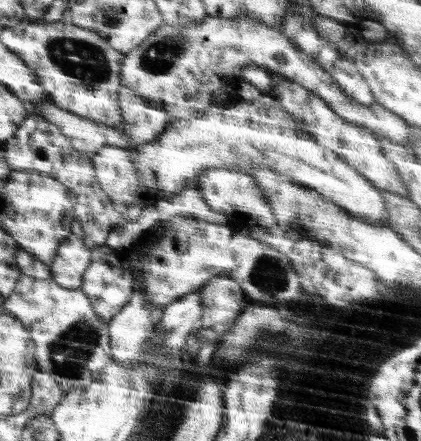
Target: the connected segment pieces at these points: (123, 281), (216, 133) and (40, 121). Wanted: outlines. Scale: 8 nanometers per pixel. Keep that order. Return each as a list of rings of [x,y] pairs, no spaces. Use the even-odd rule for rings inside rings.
[[[108,246],[91,248],[90,265],[84,274],[83,286],[80,287],[80,290],[90,299],[93,309],[106,324],[112,317],[122,312],[123,306],[134,296],[134,279],[131,268],[128,268],[130,262],[126,264],[120,258],[124,256],[116,256],[116,250]]]
[[[262,96],[250,104],[236,104],[236,106],[232,104],[224,107],[224,110],[212,104],[207,112],[199,117],[188,120],[174,118],[173,123],[156,141],[132,147],[131,159],[140,182],[143,182],[150,192],[156,192],[160,199],[177,195],[195,181],[196,176],[199,176],[203,170],[209,168],[231,168],[243,172],[251,168],[267,168],[282,176],[289,176],[294,182],[317,192],[324,200],[328,200],[328,203],[348,211],[348,215],[360,221],[374,226],[387,226],[388,214],[381,190],[336,154],[336,151],[332,152],[328,147],[316,142],[315,138],[283,109],[283,105],[270,96]]]
[[[28,112],[24,122],[20,124],[15,135],[5,142],[5,159],[12,170],[36,170],[46,172],[52,178],[59,179],[64,186],[72,189],[72,198],[76,199],[76,220],[84,228],[86,234],[85,242],[88,244],[104,244],[110,230],[114,226],[122,226],[126,220],[122,214],[116,214],[109,196],[99,185],[95,177],[95,166],[93,159],[77,151],[70,142],[67,135],[63,133],[54,123],[50,124],[47,118],[34,112]]]

